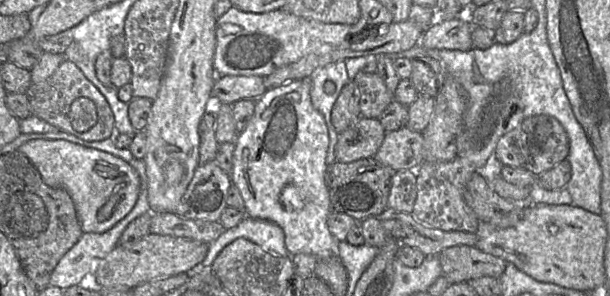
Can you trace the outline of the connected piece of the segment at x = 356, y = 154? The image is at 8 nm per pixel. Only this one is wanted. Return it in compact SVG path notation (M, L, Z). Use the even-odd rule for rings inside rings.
M361 117L338 134L336 162L350 163L374 157L382 145L386 131L377 118Z

